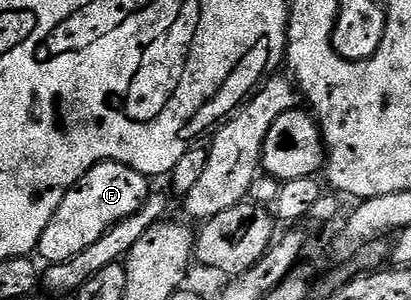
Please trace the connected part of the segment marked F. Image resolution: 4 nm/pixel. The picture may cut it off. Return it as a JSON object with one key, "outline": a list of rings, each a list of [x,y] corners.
{"outline":[[[103,161],[99,165],[94,165],[80,179],[78,185],[65,195],[61,207],[57,209],[53,219],[49,221],[49,227],[45,229],[45,235],[39,240],[38,256],[43,256],[44,262],[53,265],[59,265],[63,261],[72,261],[74,257],[81,255],[81,251],[93,247],[115,225],[141,211],[149,196],[147,185],[149,185],[148,178],[144,177],[142,173],[133,171],[128,165],[122,165],[116,161]]]}

